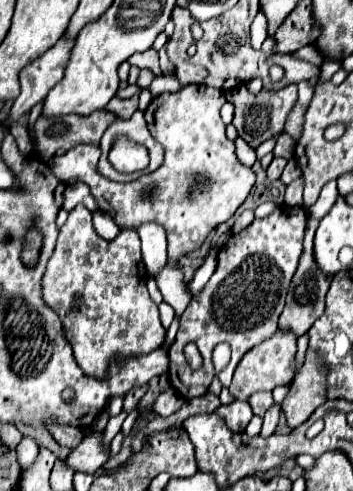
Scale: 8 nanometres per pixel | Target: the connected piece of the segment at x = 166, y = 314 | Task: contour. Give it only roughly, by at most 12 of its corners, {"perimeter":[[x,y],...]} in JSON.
{"perimeter":[[164,302],[158,305],[161,323],[167,331],[175,317],[174,309]]}

